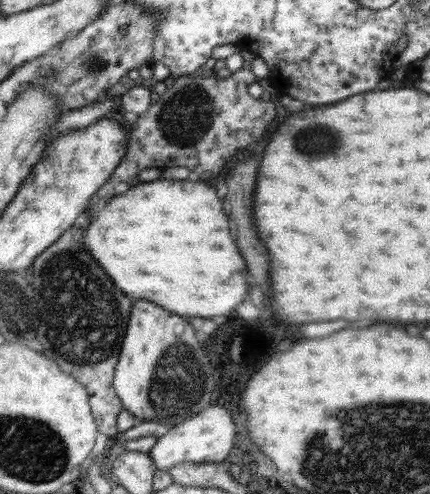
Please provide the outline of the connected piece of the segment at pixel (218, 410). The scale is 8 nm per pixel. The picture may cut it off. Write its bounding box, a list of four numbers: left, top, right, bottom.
[149,406,237,472]

